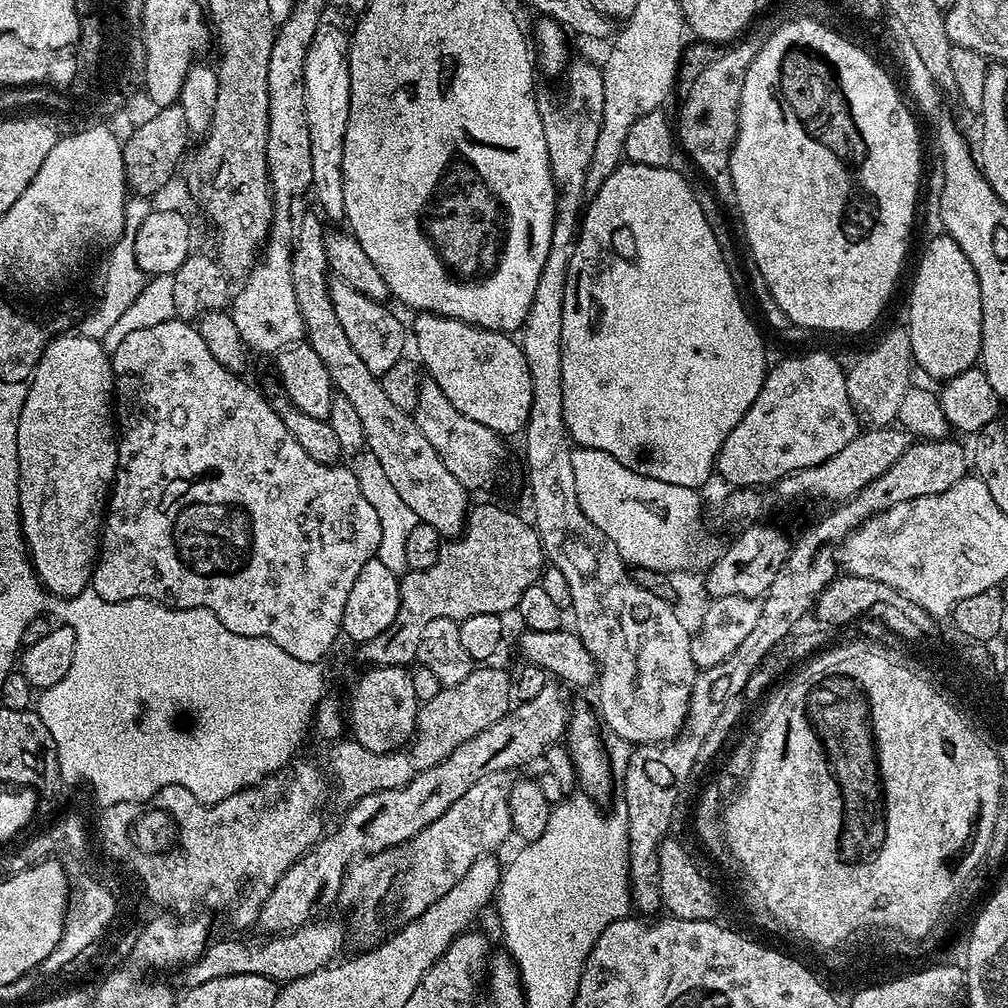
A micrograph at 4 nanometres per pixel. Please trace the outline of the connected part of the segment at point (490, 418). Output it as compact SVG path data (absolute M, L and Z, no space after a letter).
M422 312L415 318L417 320L410 324L411 335L412 332L416 335L415 355L423 371L431 380L438 382L442 394L446 394L446 398L450 398L450 402L454 402L454 406L466 414L466 418L474 418L474 422L482 422L482 426L501 434L519 433L527 425L532 409L530 366L519 343L511 335L491 332L449 316L437 316L434 312Z

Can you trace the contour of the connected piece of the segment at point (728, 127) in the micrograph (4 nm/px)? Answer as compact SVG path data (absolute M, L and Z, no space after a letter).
M751 32L725 47L728 48L725 52L720 49L723 47L712 42L689 43L680 58L678 73L678 92L684 95L684 101L680 104L680 117L674 120L674 132L678 137L679 147L708 179L708 184L712 187L713 194L720 199L721 206L730 210L736 208L736 191L730 178L730 154L740 129L740 113L736 109L740 82L754 62L762 43L762 36Z

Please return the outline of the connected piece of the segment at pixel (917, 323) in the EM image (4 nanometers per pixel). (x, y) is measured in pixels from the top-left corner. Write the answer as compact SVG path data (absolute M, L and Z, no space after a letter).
M939 234L924 248L916 277L912 280L912 293L908 296L908 324L906 331L912 347L912 358L917 369L939 382L953 380L980 359L982 342L982 290L978 286L978 274L970 266L970 258L962 252L962 246L947 234Z

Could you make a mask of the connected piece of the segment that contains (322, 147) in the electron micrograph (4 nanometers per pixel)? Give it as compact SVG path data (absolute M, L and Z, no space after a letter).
M323 23L315 32L310 50L307 51L304 85L313 159L312 192L314 196L316 194L325 212L323 215L326 218L328 216L331 223L338 224L345 216L344 172L341 170L341 164L346 122L349 120L349 102L352 100L348 60L351 39L347 31L328 23Z

